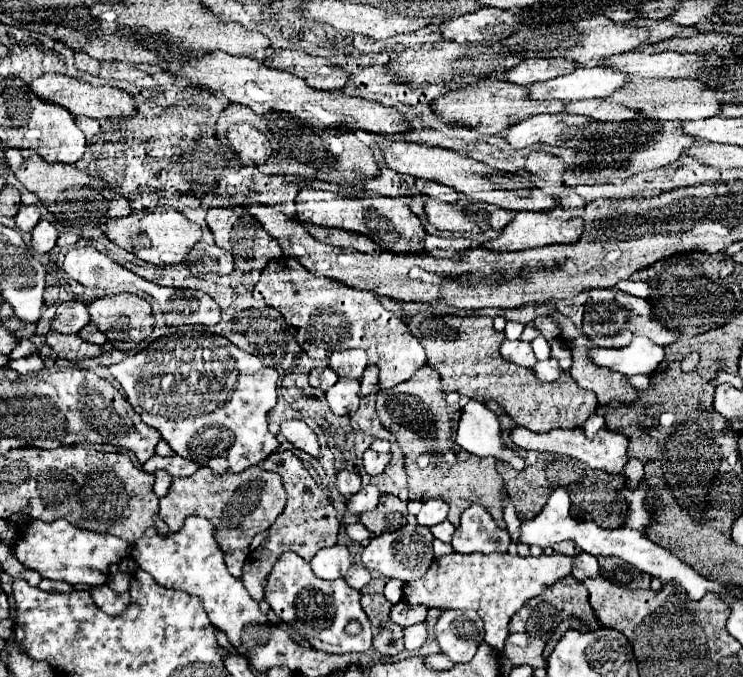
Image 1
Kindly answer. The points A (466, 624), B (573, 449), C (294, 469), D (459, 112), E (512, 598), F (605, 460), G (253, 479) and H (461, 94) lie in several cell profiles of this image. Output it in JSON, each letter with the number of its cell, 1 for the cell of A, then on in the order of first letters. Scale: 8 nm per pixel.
{"A":1,"B":2,"C":3,"D":4,"E":5,"F":2,"G":6,"H":4}

